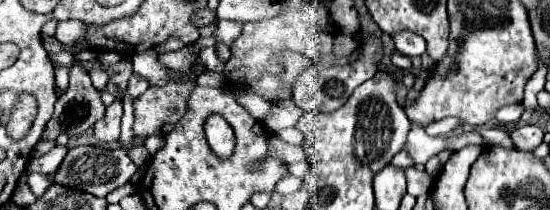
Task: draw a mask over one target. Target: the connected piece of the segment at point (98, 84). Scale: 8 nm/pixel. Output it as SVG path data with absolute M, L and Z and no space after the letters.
M96 67L89 72L89 75L93 86L95 86L99 92L102 92L108 82L108 75L105 70L100 67Z

